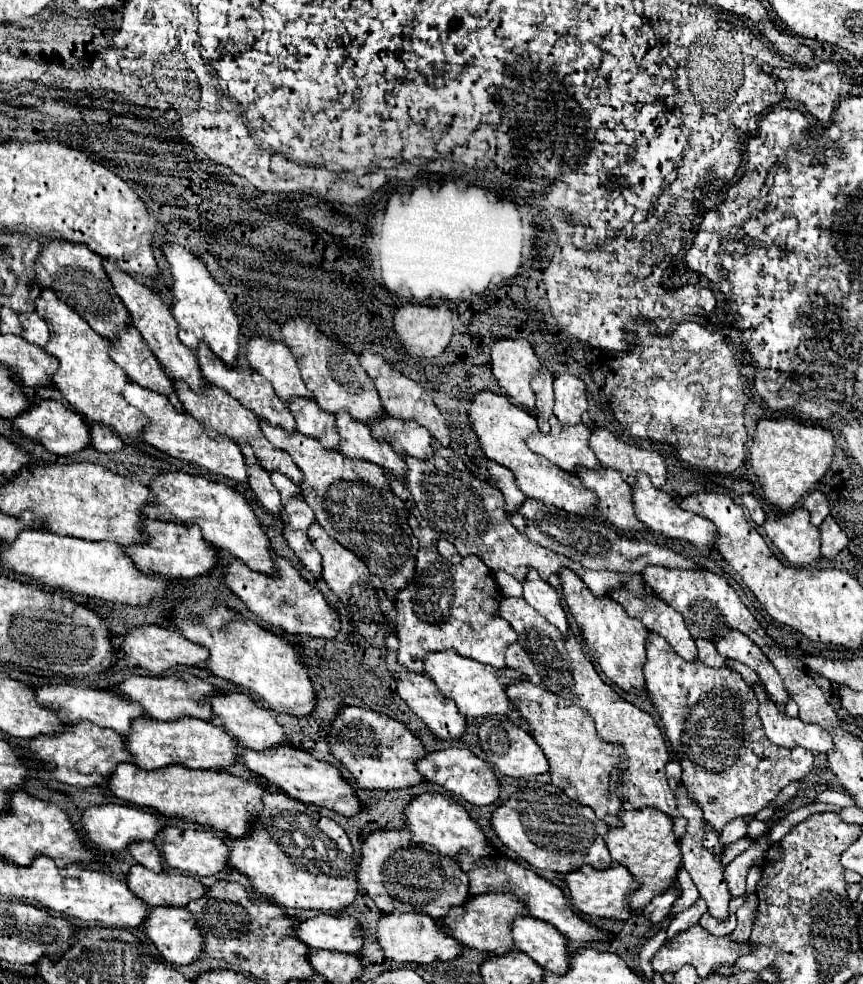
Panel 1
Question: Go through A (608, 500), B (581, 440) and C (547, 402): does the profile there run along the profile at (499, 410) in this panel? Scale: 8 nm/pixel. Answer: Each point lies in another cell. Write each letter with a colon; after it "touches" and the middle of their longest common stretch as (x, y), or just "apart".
A: touches (589, 489)
B: touches (545, 457)
C: touches (537, 423)

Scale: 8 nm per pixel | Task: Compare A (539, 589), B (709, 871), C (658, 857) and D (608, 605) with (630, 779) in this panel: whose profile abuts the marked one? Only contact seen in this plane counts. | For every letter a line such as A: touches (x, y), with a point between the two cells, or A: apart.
A: touches (544, 617)
B: touches (681, 815)
C: touches (659, 811)
D: touches (584, 651)

